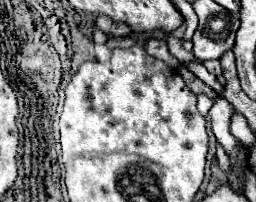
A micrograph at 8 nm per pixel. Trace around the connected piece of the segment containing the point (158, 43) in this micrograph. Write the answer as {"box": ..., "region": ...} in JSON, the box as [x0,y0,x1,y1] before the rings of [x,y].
{"box":[146,38,182,68],"region":[[[152,38],[152,40],[148,40],[148,44],[146,44],[146,52],[150,52],[150,56],[154,56],[154,58],[160,58],[162,62],[166,62],[166,64],[170,64],[172,68],[180,68],[182,64],[168,52],[168,46],[166,46],[166,42],[164,40],[156,40],[156,38]]]}

